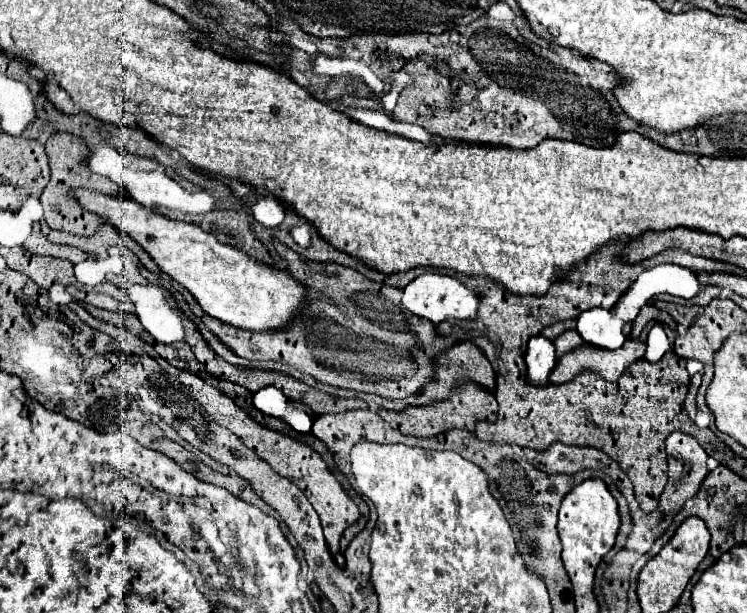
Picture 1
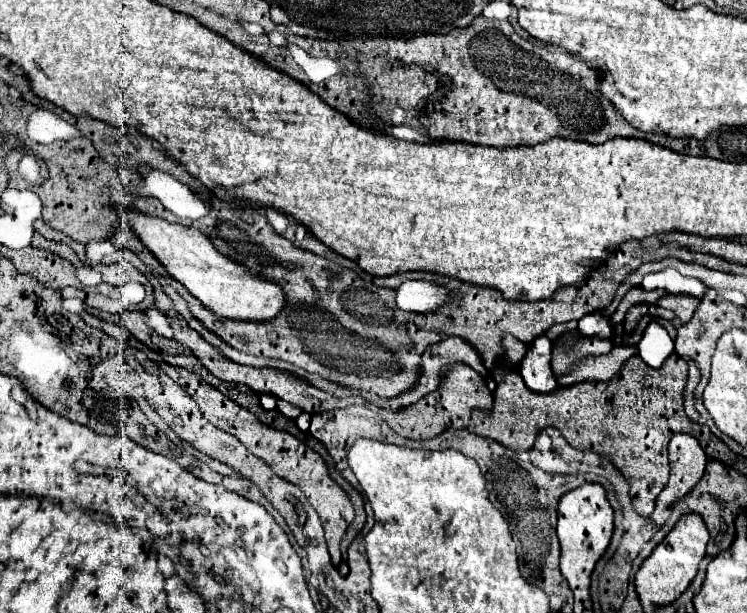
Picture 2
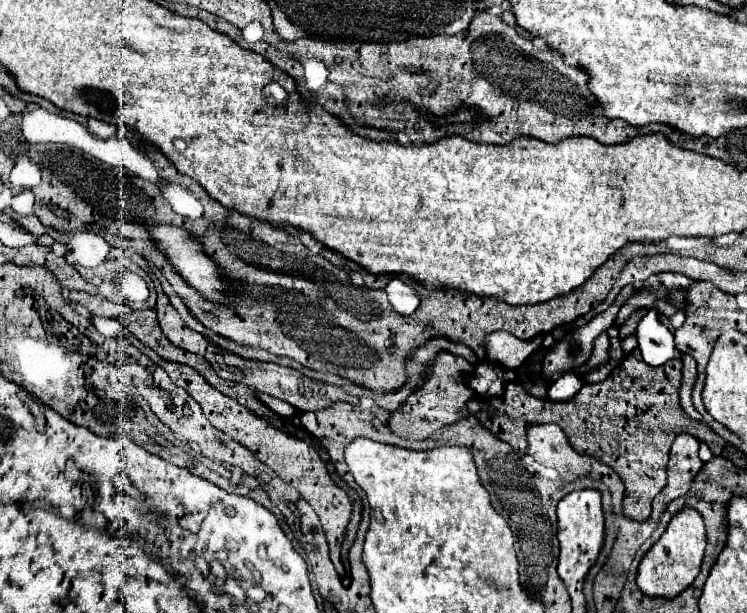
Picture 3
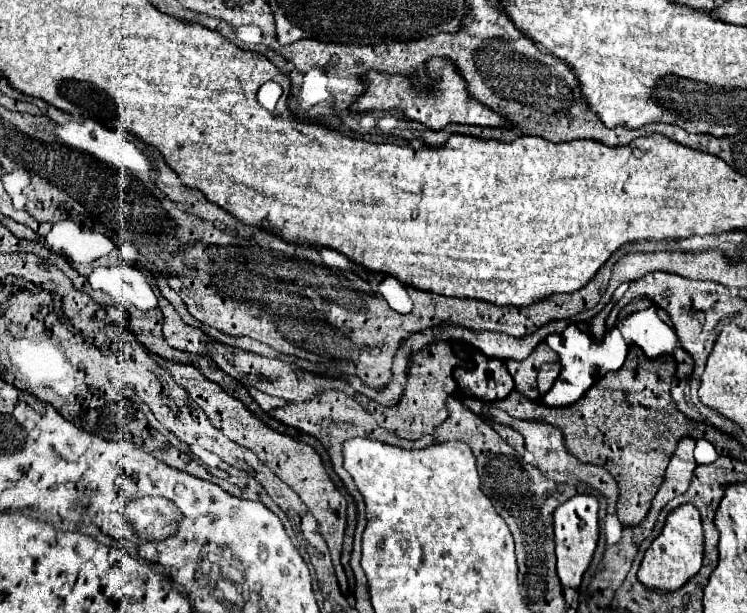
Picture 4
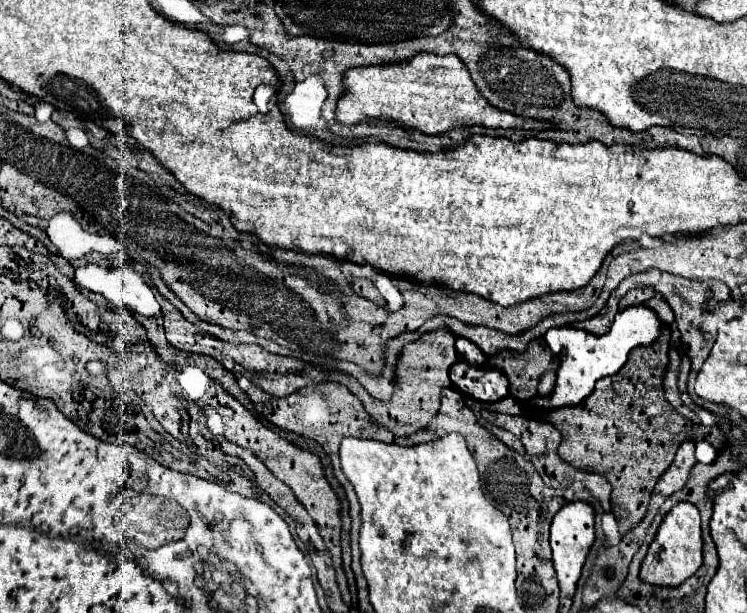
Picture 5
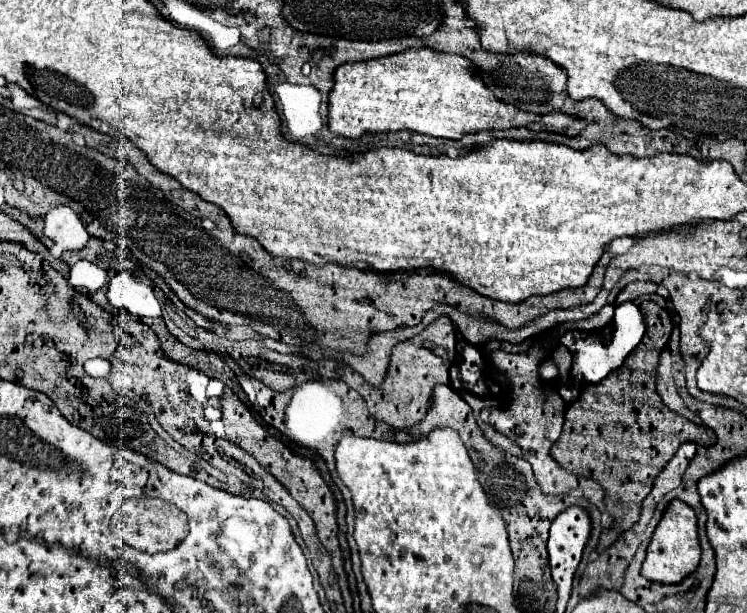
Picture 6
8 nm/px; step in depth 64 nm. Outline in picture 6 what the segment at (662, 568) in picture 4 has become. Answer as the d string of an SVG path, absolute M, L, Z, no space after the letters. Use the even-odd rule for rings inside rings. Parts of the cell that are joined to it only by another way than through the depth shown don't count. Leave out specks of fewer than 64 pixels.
M672 500L650 540L646 560L642 564L642 576L648 578L650 582L678 584L696 570L698 562L700 562L700 540L698 540L696 514L688 504Z

